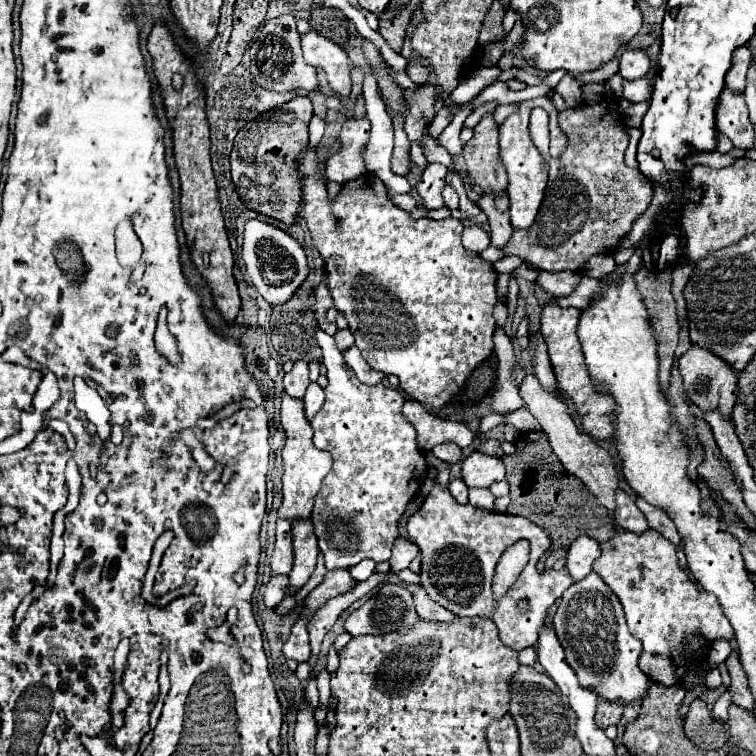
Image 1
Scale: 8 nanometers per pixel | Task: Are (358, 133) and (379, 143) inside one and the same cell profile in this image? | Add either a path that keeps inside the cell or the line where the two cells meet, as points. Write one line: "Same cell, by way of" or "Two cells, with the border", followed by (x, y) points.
Two cells, with the border (366, 117), (368, 118), (368, 121), (370, 121), (371, 123), (370, 138), (368, 144), (366, 145), (364, 153), (364, 161), (368, 173)

